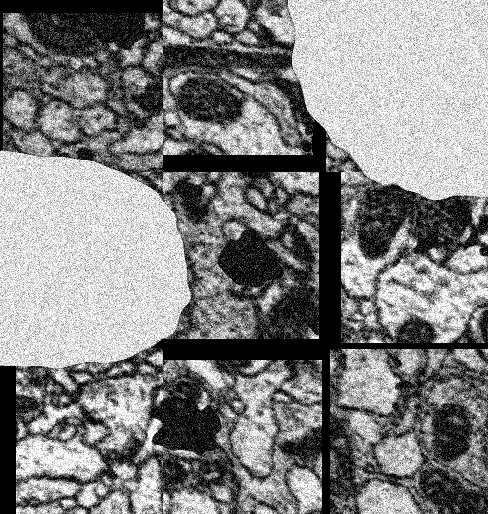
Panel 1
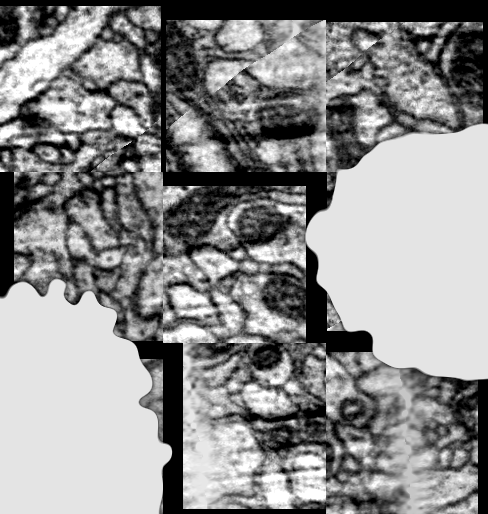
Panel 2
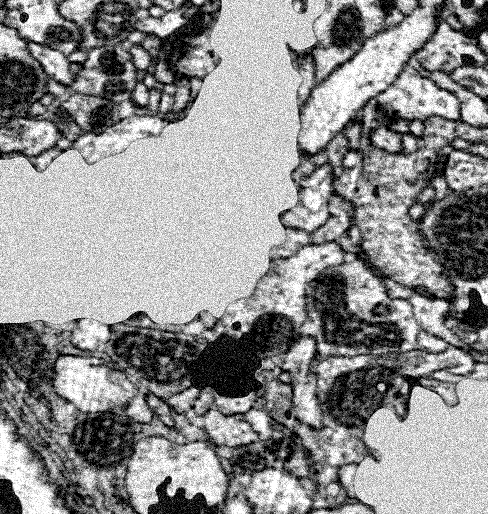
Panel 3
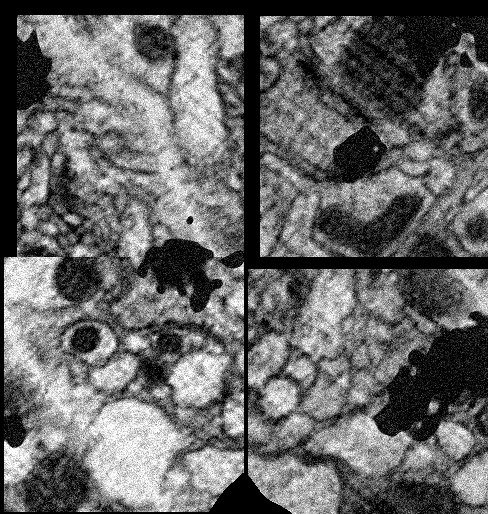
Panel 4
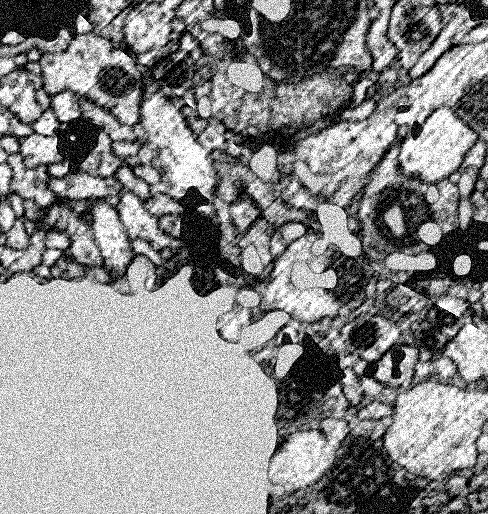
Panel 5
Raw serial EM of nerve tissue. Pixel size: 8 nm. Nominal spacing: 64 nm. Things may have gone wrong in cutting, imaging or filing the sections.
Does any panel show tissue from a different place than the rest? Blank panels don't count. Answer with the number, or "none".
none

